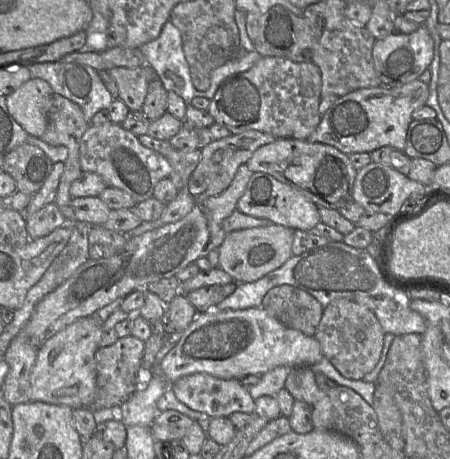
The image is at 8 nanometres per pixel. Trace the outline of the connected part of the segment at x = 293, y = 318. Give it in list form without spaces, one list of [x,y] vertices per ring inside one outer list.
[[[287,284],[270,289],[260,307],[286,327],[307,336],[315,335],[323,314],[323,307],[316,298]]]

